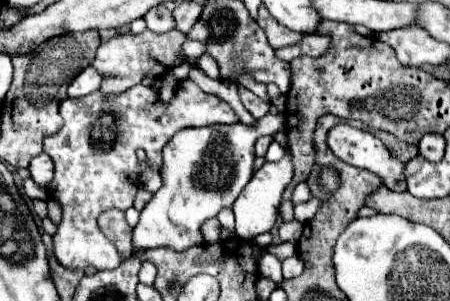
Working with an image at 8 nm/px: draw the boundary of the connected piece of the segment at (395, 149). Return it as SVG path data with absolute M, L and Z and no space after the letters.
M374 131L374 135L388 147L390 155L392 155L392 157L398 157L400 161L408 161L410 157L416 157L416 155L418 155L418 147L416 147L416 145L406 145L406 143L394 139L390 133Z

